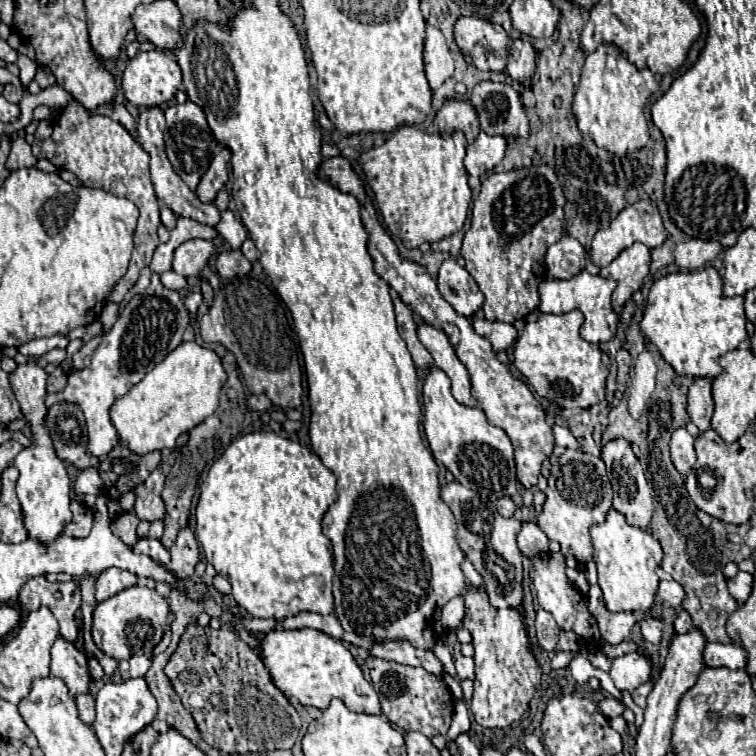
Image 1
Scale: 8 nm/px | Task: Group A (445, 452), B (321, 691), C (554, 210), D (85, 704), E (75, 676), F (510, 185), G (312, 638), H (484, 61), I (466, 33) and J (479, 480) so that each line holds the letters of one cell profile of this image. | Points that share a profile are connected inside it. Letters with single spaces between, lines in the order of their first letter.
A J
B G
C F
D
E
H I

